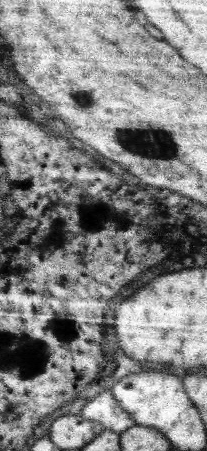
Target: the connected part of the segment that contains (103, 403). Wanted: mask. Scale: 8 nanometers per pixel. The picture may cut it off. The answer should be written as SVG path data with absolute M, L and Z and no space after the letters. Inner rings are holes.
M105 391L103 395L99 395L95 401L89 401L89 405L83 409L83 417L89 421L97 421L103 423L105 429L115 431L115 433L123 433L129 427L135 425L135 420L128 411L125 411L113 397L111 391Z

